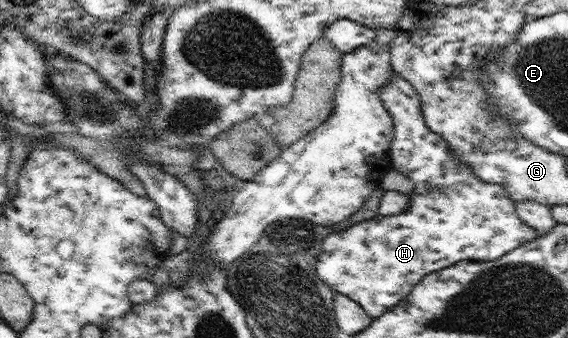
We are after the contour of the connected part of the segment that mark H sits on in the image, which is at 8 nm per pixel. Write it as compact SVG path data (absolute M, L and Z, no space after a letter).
M392 73L390 81L380 89L380 98L393 119L394 136L390 149L392 167L414 183L413 191L408 194L408 210L387 217L378 213L373 219L330 233L324 238L316 260L317 275L333 293L350 297L372 319L381 317L385 311L405 299L428 273L458 262L495 261L539 236L518 216L514 201L502 185L479 179L465 162L457 159L442 135L429 131L423 119L421 98L406 79Z

